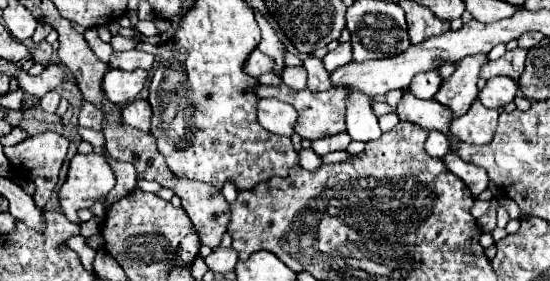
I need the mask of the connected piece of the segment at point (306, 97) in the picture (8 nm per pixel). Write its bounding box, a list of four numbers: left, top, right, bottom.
[259,85,349,139]

